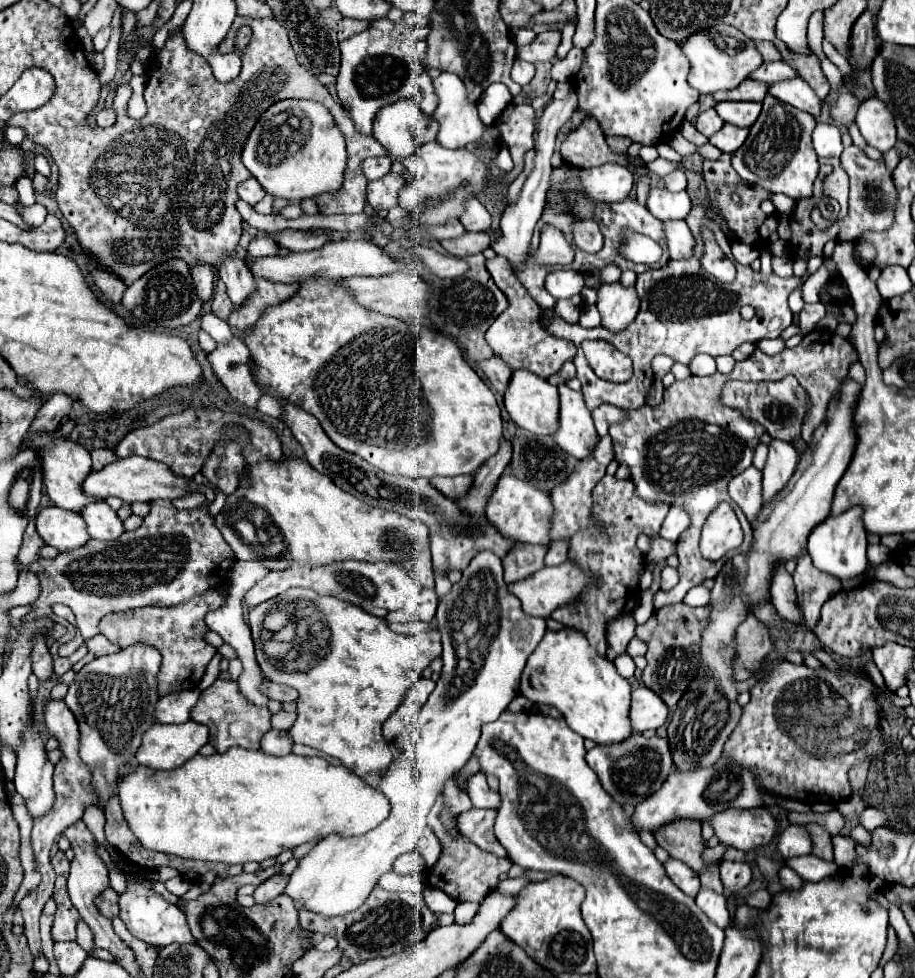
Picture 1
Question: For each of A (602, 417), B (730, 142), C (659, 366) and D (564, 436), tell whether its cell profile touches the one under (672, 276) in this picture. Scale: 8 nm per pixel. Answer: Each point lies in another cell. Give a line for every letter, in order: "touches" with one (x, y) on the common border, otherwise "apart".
A: touches (610, 404)
B: apart
C: touches (666, 355)
D: touches (584, 401)

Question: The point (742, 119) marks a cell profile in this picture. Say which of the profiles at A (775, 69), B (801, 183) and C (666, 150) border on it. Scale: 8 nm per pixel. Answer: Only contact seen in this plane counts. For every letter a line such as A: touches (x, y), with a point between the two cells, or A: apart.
A: apart
B: touches (757, 118)
C: apart

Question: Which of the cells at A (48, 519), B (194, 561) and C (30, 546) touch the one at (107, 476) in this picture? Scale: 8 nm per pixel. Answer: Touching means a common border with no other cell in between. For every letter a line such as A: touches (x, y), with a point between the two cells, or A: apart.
A: apart
B: touches (159, 498)
C: apart

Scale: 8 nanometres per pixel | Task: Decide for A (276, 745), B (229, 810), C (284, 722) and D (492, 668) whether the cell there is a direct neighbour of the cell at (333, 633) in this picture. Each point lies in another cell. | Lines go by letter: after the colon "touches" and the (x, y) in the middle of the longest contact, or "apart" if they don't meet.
A: touches (289, 736)
B: touches (352, 771)
C: touches (293, 722)
D: touches (441, 640)

